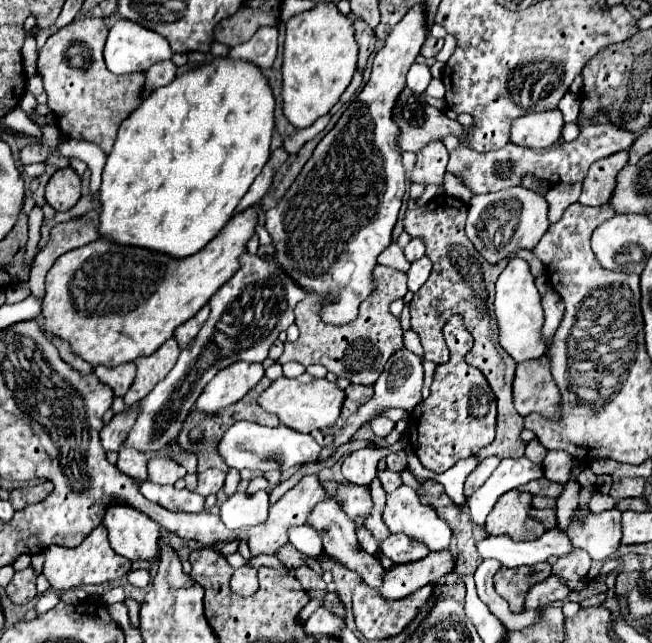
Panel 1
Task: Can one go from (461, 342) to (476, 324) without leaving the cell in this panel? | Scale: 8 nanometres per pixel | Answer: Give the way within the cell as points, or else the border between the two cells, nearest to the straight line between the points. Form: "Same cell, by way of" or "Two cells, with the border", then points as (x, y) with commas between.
Two cells, with the border (459, 315), (463, 318), (467, 331), (473, 336), (473, 348), (466, 354), (466, 361)

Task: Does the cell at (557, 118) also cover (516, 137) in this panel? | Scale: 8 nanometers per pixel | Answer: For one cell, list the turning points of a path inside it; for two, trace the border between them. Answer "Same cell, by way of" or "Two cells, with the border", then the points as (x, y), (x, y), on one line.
Same cell, by way of (550, 116)

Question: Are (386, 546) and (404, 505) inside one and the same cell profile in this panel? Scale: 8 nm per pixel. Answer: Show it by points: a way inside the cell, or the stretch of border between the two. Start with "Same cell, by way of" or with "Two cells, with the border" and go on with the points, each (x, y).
Two cells, with the border (391, 533), (404, 533), (405, 535), (408, 535), (411, 539), (416, 539), (420, 542), (423, 542), (425, 545), (427, 545), (430, 551)

